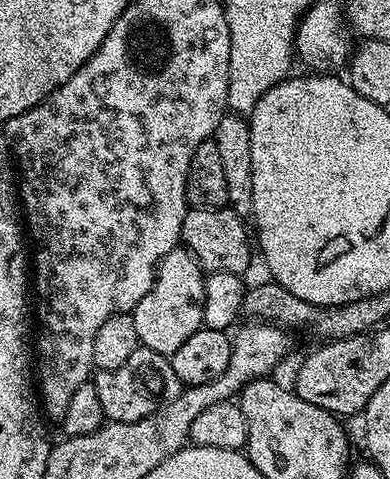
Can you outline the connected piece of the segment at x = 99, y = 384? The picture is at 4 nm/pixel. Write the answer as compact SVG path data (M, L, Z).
M139 348L122 363L122 367L102 369L95 374L94 384L98 391L98 400L102 403L102 411L109 422L134 423L138 419L146 419L165 401L178 396L182 388L178 375L174 375L171 360L158 351Z

